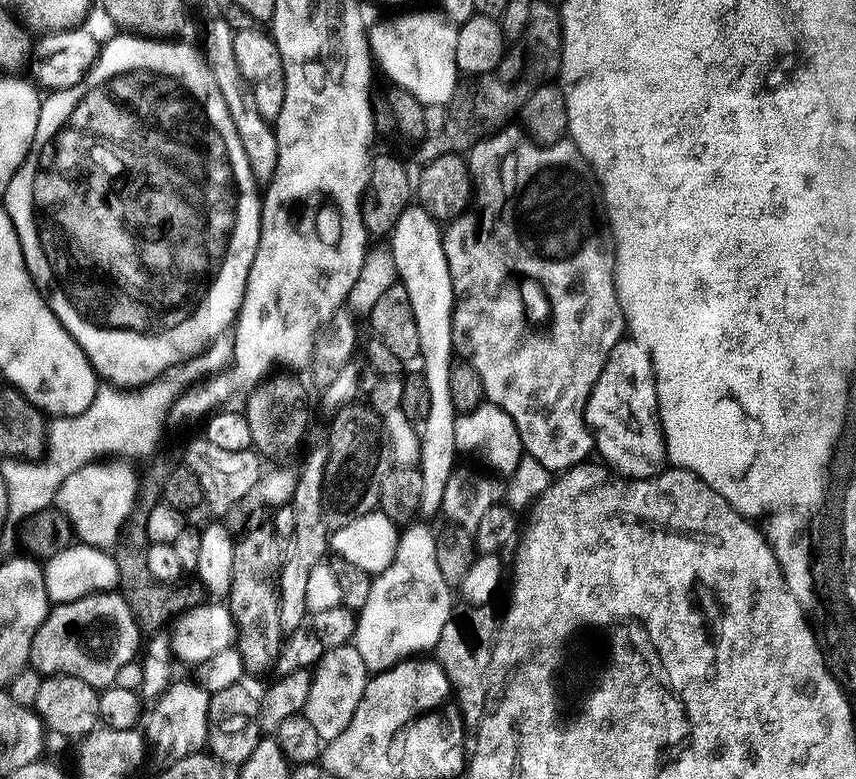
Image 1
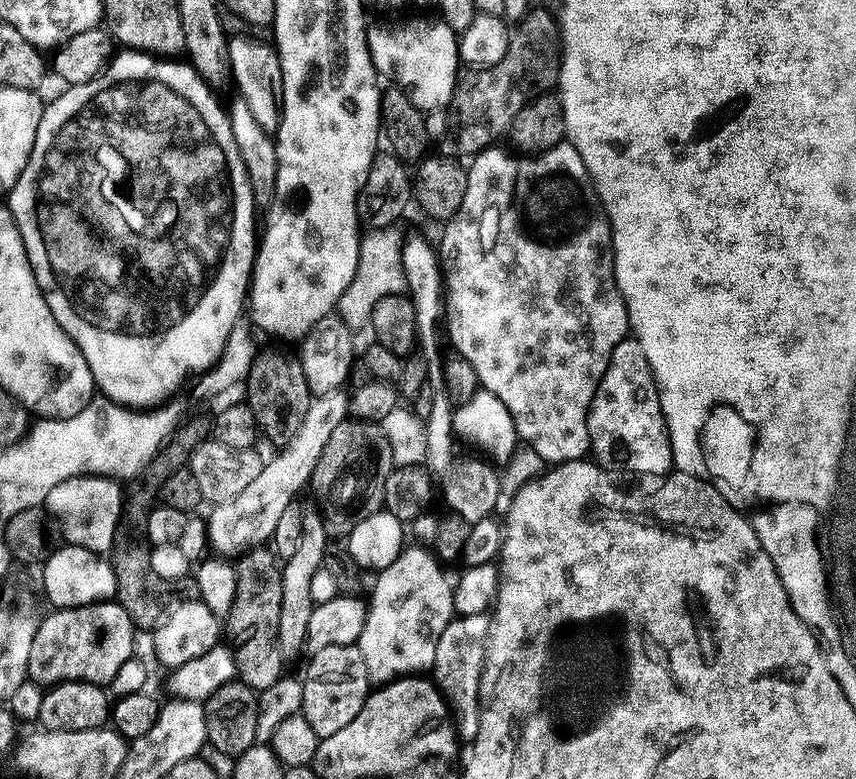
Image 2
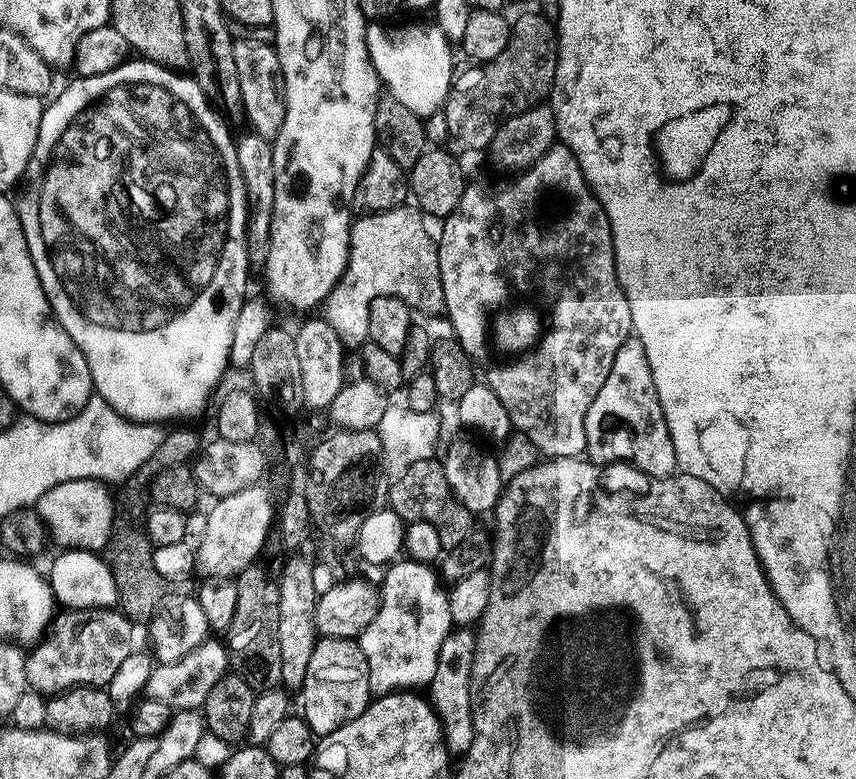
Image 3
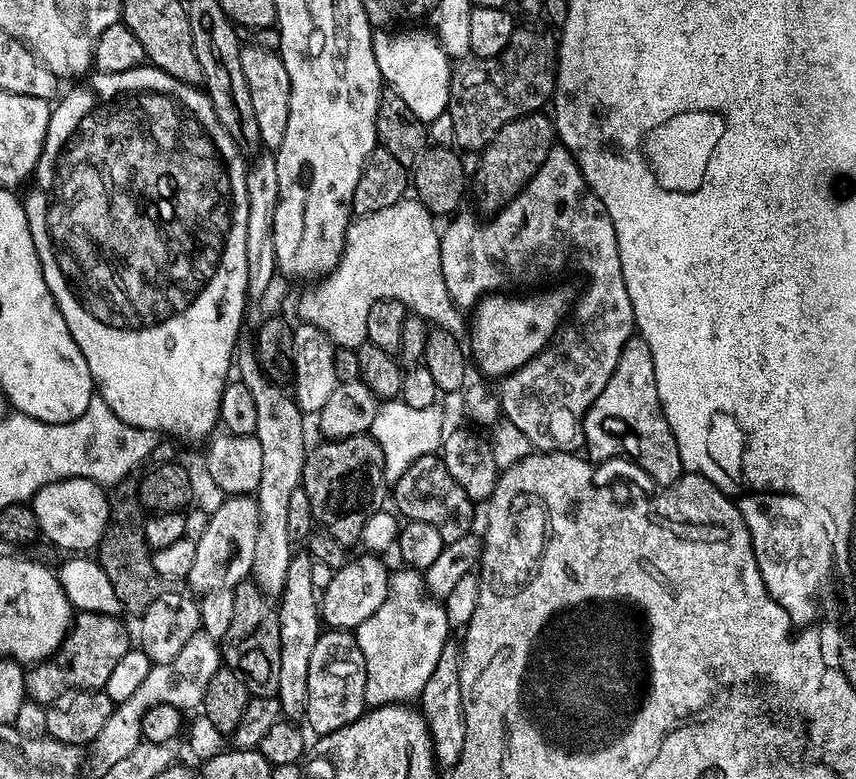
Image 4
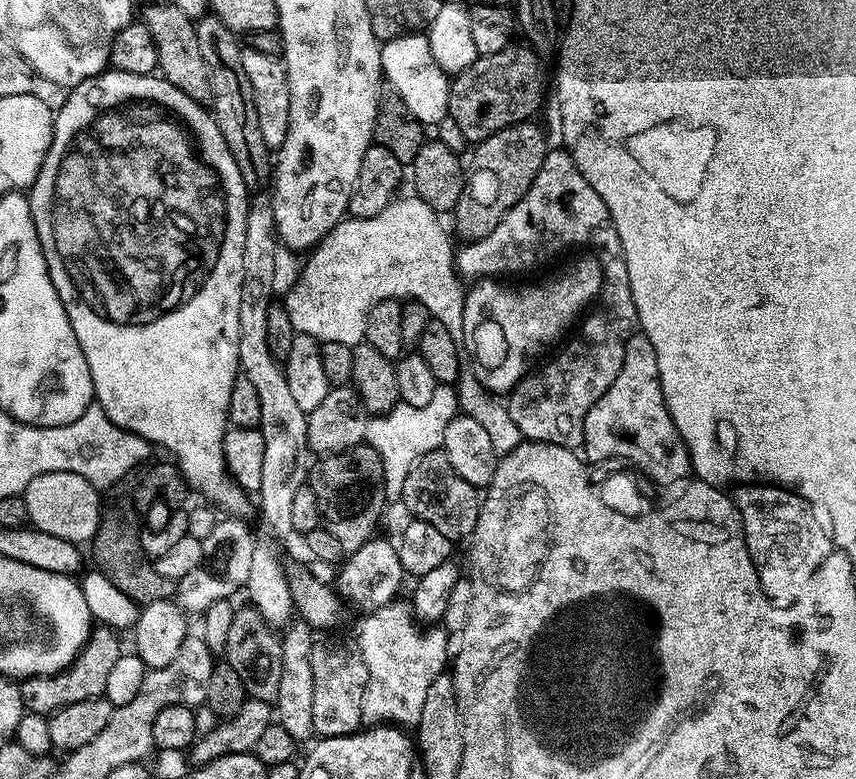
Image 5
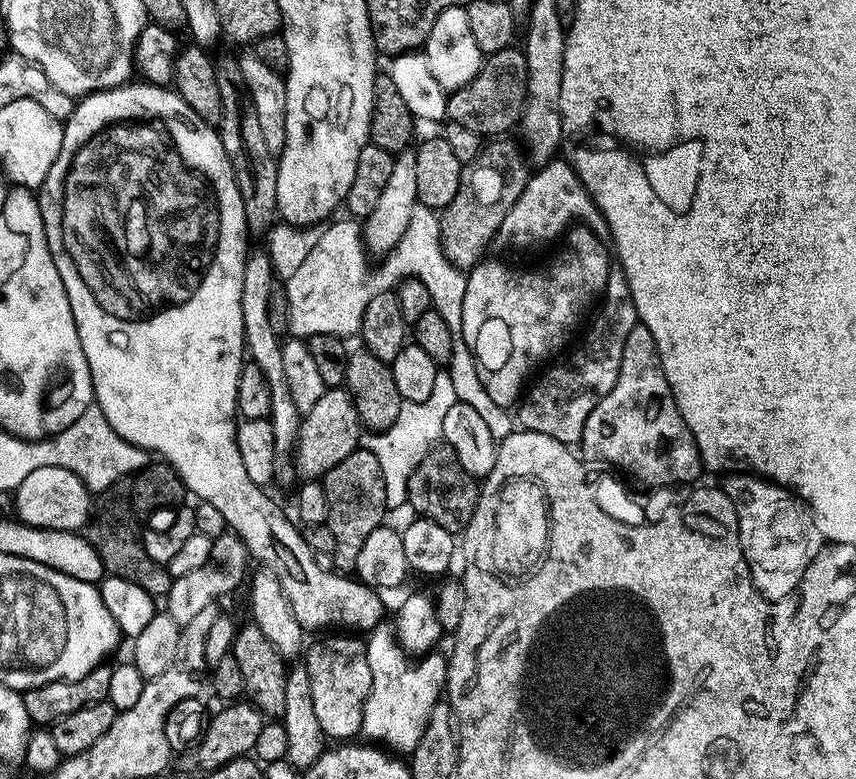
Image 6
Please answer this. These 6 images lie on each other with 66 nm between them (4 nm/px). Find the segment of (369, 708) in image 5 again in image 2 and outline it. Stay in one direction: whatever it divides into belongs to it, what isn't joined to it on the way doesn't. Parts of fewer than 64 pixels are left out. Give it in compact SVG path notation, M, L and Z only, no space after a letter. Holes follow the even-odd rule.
M424 546L405 547L390 566L378 572L372 588L372 602L367 605L364 629L359 638L362 658L366 658L369 681L388 683L405 674L431 669L434 650L442 630L454 619L453 581L444 577L441 561Z

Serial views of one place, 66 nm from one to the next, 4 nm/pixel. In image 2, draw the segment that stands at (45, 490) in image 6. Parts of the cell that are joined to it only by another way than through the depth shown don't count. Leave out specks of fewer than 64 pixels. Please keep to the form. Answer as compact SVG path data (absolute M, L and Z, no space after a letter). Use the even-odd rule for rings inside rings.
M75 476L66 482L58 482L50 490L46 501L51 519L57 520L64 530L69 545L82 547L97 554L111 553L116 527L120 521L121 511L126 503L125 493L120 493L117 481L110 476Z

